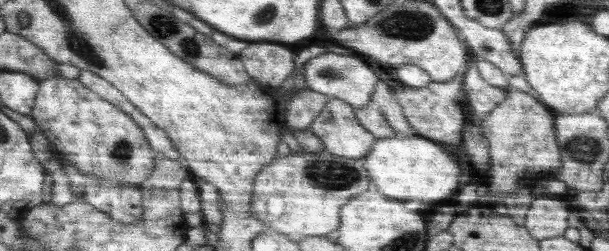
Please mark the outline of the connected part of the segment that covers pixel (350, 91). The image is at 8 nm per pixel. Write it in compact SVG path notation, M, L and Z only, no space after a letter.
M333 52L320 54L304 64L303 75L311 91L341 99L355 110L362 109L372 102L372 95L380 83L370 65L358 54L352 56Z

